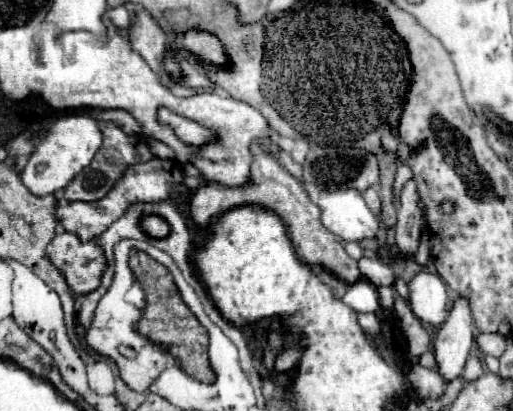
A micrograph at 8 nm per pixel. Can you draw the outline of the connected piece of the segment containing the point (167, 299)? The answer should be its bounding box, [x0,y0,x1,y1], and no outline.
[131,250,215,384]

